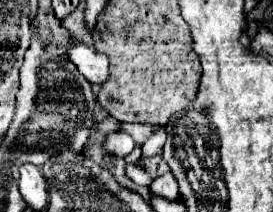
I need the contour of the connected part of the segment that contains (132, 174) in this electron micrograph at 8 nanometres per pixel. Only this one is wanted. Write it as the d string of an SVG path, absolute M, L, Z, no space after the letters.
M126 164L126 174L128 174L130 180L134 180L140 186L150 186L150 182L152 182L150 174L138 164Z

